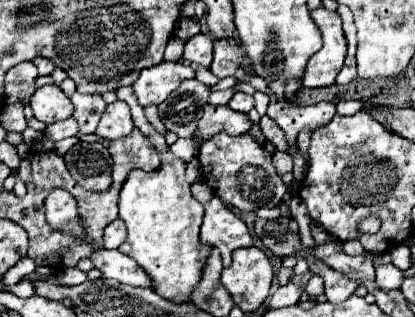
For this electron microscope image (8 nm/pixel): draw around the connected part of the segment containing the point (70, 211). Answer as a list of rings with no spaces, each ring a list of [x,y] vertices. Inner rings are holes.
[[[53,189],[53,193],[49,193],[49,197],[45,199],[45,213],[53,229],[85,235],[83,221],[81,217],[77,217],[77,203],[65,189]]]

